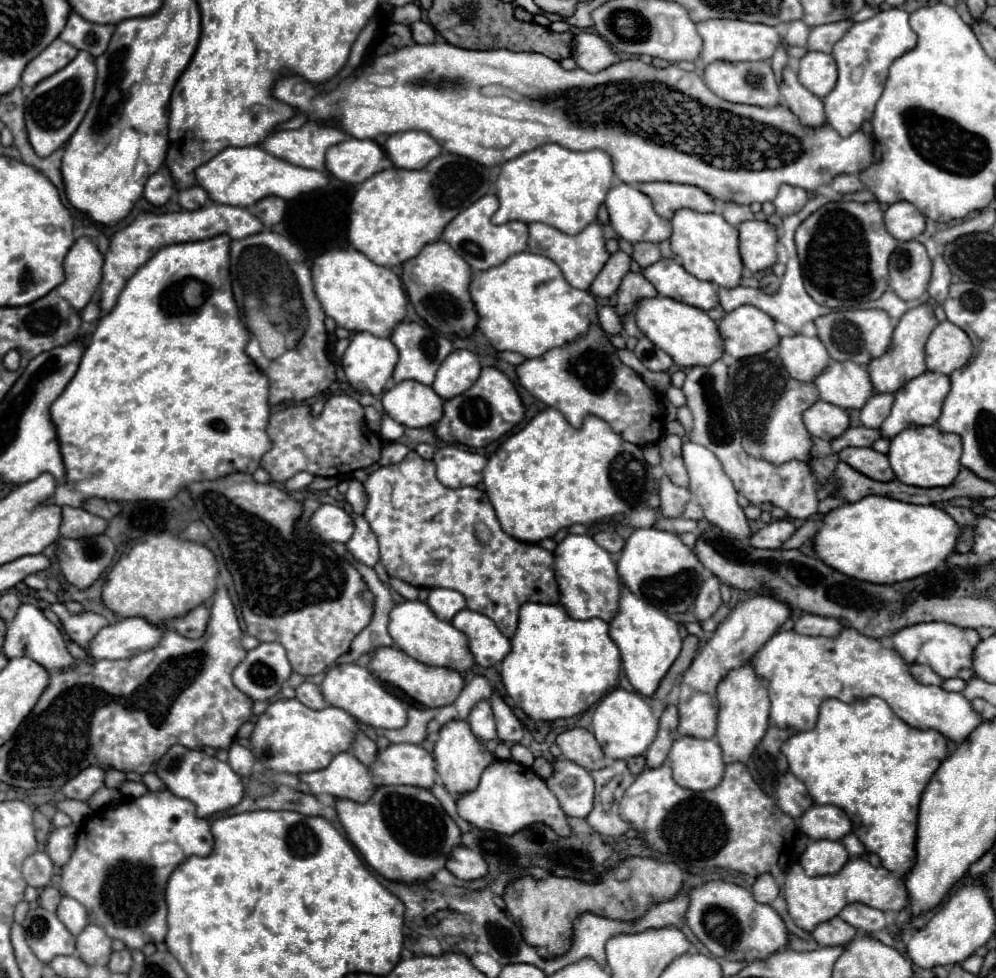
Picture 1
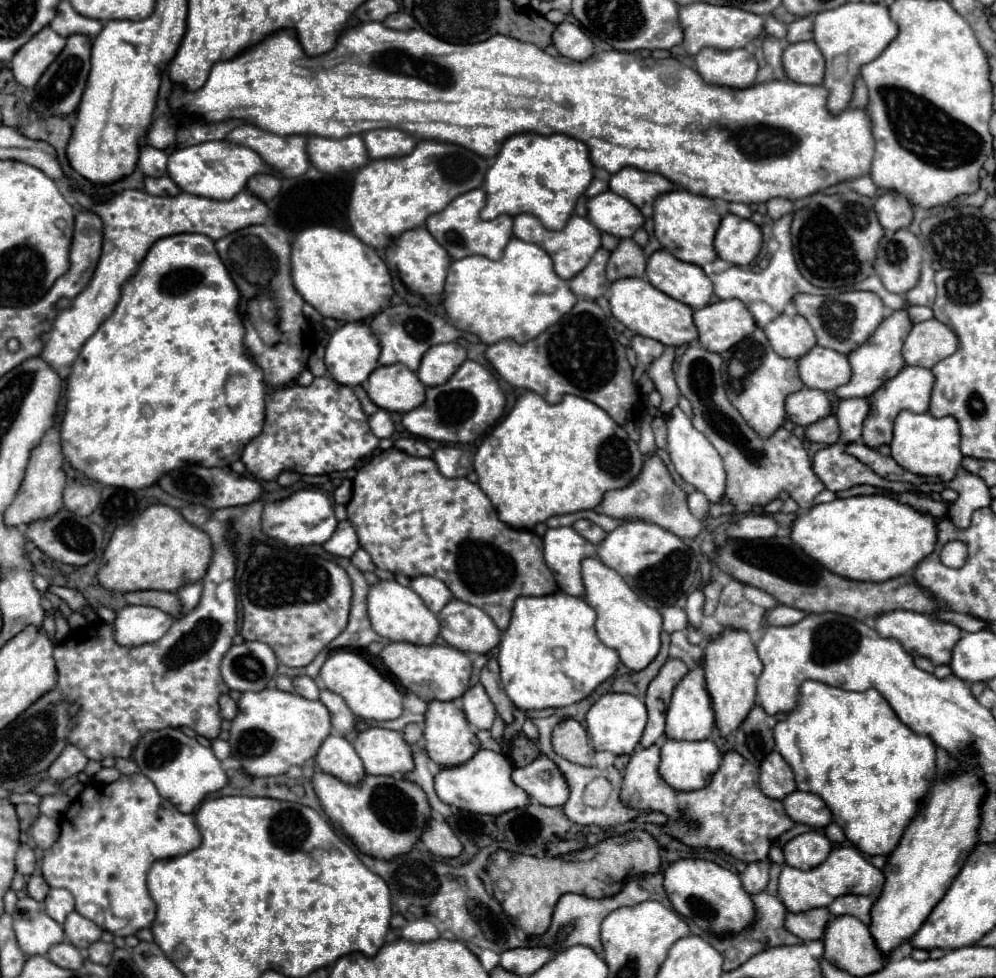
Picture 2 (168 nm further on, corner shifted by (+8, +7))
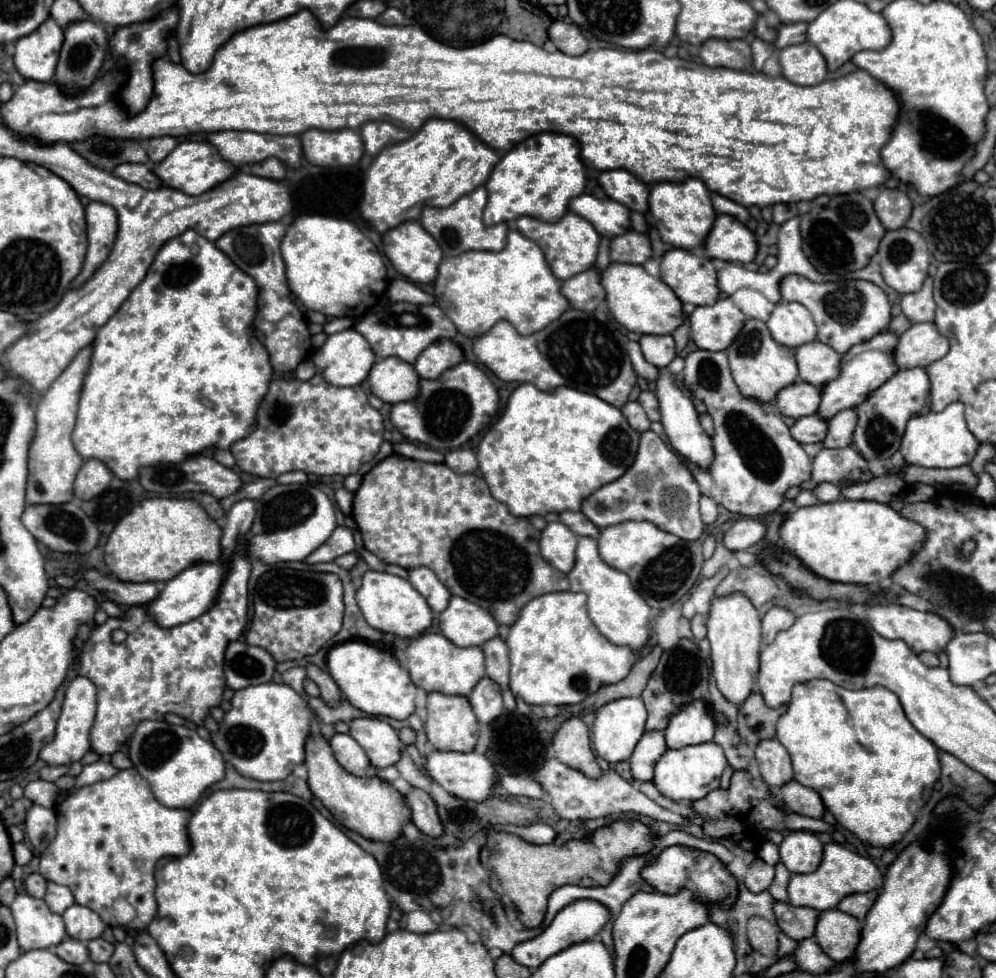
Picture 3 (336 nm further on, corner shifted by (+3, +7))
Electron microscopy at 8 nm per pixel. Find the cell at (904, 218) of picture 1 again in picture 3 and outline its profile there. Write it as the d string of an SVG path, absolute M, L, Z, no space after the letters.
M881 189L875 199L875 213L885 229L901 229L911 217L913 203L909 201L905 189Z

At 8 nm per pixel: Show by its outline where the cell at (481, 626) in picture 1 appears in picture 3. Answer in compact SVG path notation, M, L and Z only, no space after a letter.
M453 597L449 607L439 615L443 635L457 647L481 647L489 639L497 637L497 621L479 605Z

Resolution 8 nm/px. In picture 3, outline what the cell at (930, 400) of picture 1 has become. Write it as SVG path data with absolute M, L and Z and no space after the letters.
M915 367L915 369L905 369L905 371L897 371L889 381L885 381L885 385L881 385L877 391L873 391L859 407L857 407L857 427L853 433L853 445L859 449L859 453L871 461L871 459L879 459L879 461L887 461L901 443L905 425L909 421L909 417L913 415L921 415L929 405L929 375L923 367Z

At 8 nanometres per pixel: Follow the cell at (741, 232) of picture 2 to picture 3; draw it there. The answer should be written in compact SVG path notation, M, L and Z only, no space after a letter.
M717 215L709 237L705 239L703 251L707 257L751 263L757 253L757 241L753 231L731 215Z

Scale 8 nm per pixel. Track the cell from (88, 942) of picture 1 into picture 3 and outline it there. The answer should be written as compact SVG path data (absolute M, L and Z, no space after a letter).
M71 905L63 913L63 921L65 921L67 933L73 939L83 941L83 943L101 937L103 929L105 929L101 917L97 913L93 913L89 907L83 907L83 905Z

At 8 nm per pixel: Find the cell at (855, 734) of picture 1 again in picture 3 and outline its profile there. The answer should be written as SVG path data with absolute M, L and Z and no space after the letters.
M813 679L813 681L807 681L807 683L799 683L793 687L793 697L789 701L789 707L787 707L787 713L783 713L777 721L777 741L781 745L785 745L785 749L789 751L791 755L791 761L793 761L793 771L795 771L795 779L805 785L805 787L811 787L815 789L827 811L833 813L833 817L837 819L837 823L841 827L845 827L847 831L851 831L857 839L861 839L865 845L871 845L871 847L893 847L895 843L899 843L905 833L911 829L911 825L915 823L915 815L909 811L909 803L913 801L919 801L923 799L925 801L925 795L929 795L933 791L933 785L937 783L939 775L941 775L941 767L939 767L939 751L937 747L927 739L923 737L905 717L903 713L903 707L897 699L895 693L891 693L889 689L885 687L871 687L871 689L859 689L859 691L849 691L849 689L843 689L831 681L825 681L825 679Z

